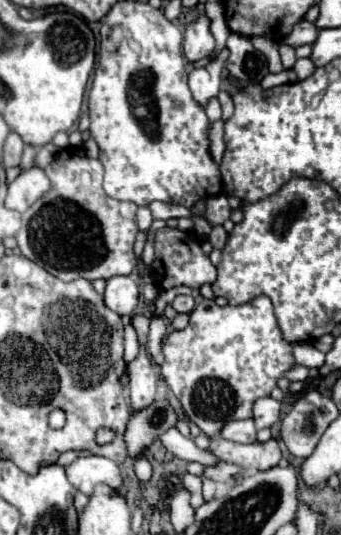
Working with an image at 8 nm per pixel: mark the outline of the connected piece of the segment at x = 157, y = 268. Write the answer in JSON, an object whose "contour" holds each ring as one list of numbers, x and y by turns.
{"contour":[[163,227,159,231,155,231,155,259,151,263,151,277,155,281,155,285,161,291,179,287,179,285,187,285,187,287,201,287,205,283,215,283,217,279,217,269,211,263,209,255,203,253,201,243,191,239,185,231,181,229,171,229,171,227]]}

